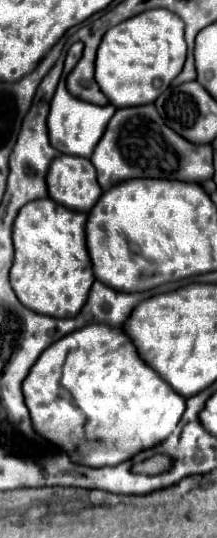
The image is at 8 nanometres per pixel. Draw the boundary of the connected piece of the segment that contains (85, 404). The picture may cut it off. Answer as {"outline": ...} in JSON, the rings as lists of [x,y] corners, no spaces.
{"outline":[[[89,324],[57,340],[57,344],[51,344],[23,380],[23,396],[33,428],[39,432],[39,436],[61,448],[73,464],[93,468],[107,464],[115,466],[133,458],[141,450],[161,444],[175,430],[185,412],[185,398],[177,396],[177,392],[171,392],[163,380],[157,380],[157,376],[153,376],[153,372],[141,364],[141,358],[137,352],[133,352],[125,332],[105,324]]]}

